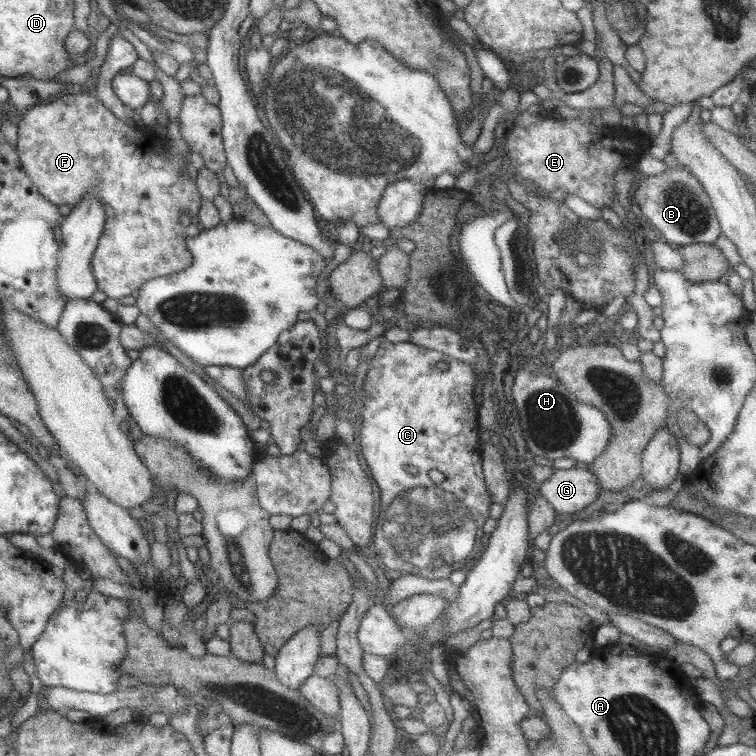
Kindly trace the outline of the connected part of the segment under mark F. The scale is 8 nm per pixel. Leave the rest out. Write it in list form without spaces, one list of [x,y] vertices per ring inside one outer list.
[[[81,91],[41,100],[15,121],[19,166],[40,196],[50,204],[67,204],[73,208],[86,192],[94,191],[104,209],[104,227],[90,262],[97,290],[119,299],[129,296],[146,280],[179,272],[191,264],[192,257],[185,245],[187,236],[179,224],[179,216],[183,212],[190,218],[198,215],[202,200],[193,175],[180,176],[182,169],[191,169],[189,161],[177,153],[166,137],[151,133],[146,125],[131,127],[122,123],[96,96]]]

